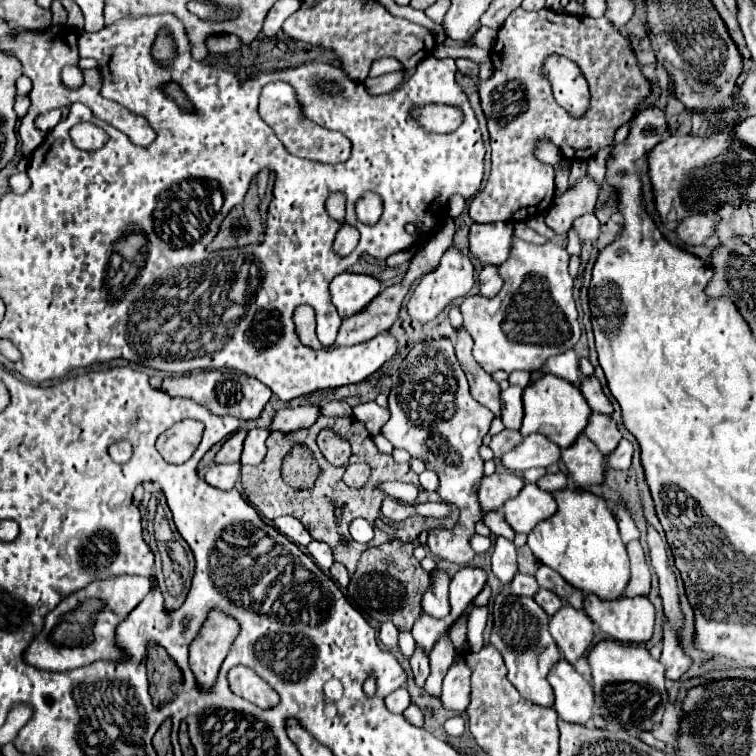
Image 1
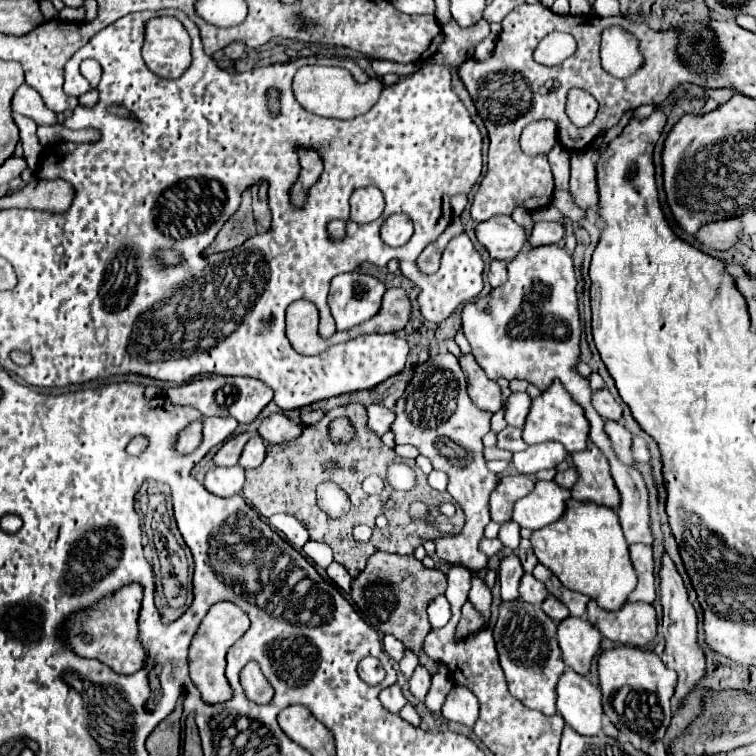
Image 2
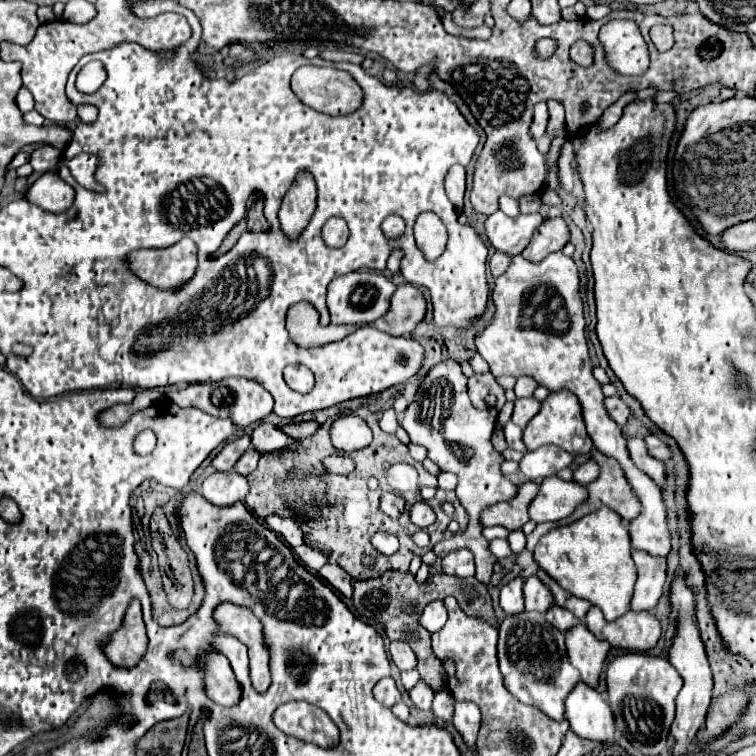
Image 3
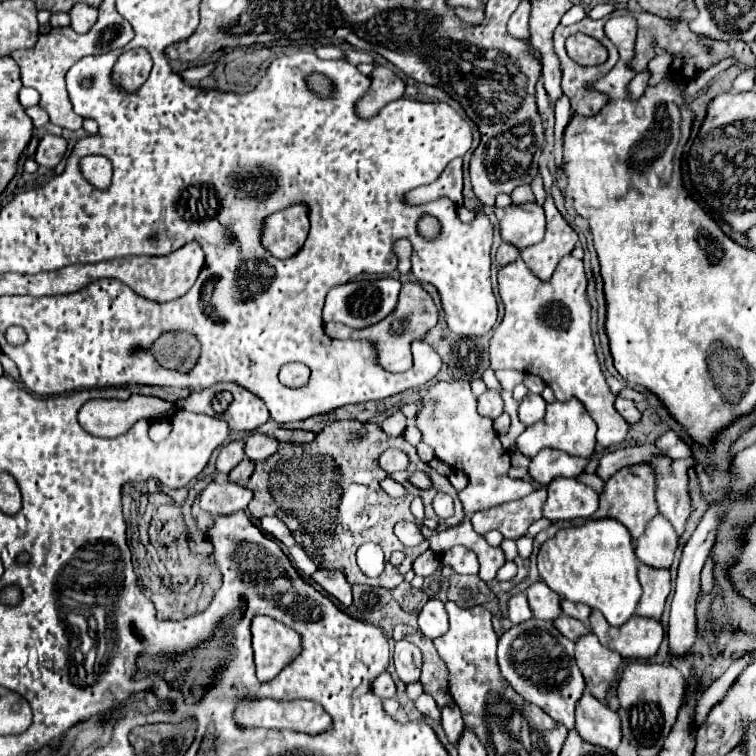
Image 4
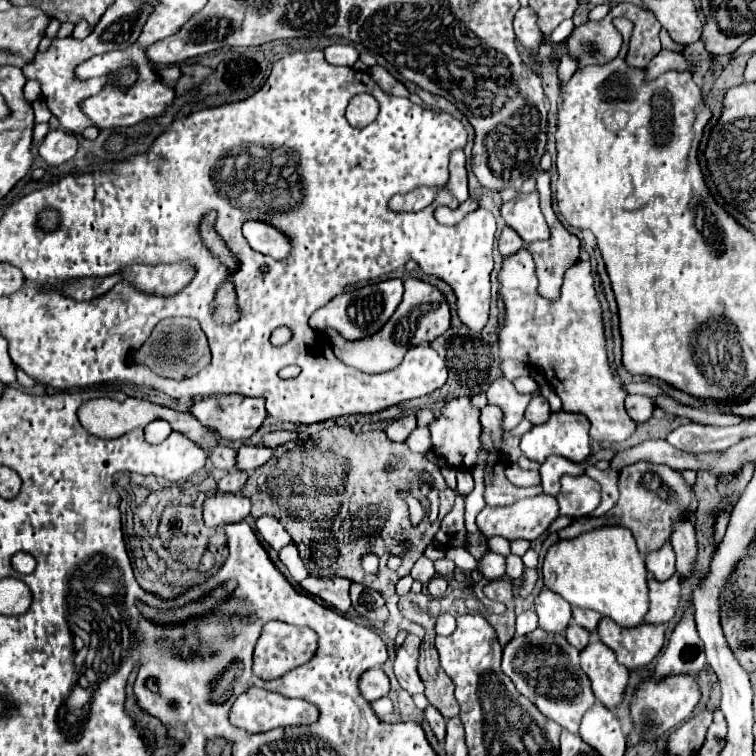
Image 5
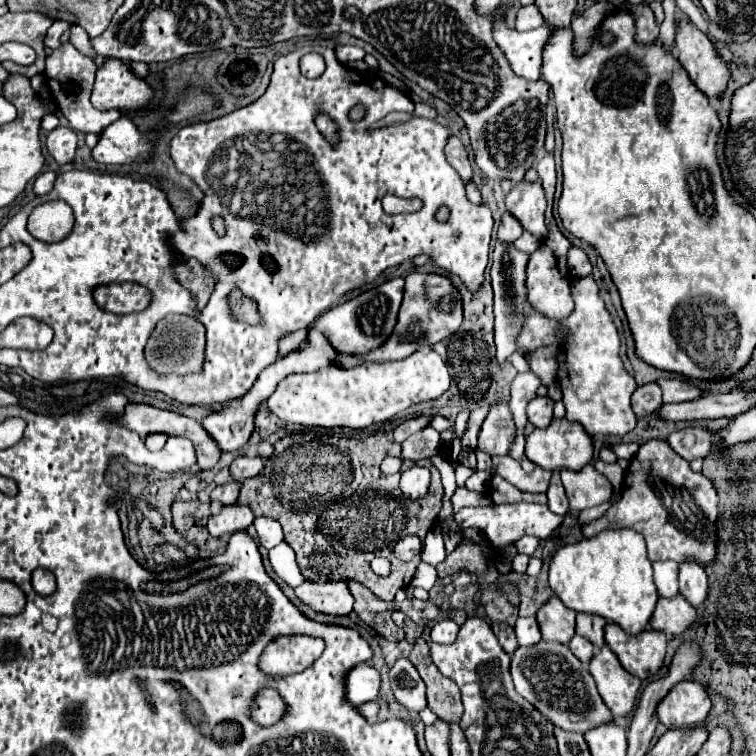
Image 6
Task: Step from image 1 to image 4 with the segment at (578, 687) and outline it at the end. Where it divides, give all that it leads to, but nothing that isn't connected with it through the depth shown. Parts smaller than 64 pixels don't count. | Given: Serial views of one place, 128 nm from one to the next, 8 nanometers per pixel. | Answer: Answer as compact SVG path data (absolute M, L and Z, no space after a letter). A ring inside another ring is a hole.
M586 692L576 706L576 732L590 744L616 752L620 744L620 718Z

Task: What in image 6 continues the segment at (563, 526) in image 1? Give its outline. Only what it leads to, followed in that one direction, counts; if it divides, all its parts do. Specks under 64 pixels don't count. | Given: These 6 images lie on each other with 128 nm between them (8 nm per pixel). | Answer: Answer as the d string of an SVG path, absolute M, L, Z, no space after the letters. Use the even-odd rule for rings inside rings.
M630 528L604 530L596 538L586 538L556 550L550 562L550 588L568 608L604 616L632 636L646 630L658 600L646 542Z

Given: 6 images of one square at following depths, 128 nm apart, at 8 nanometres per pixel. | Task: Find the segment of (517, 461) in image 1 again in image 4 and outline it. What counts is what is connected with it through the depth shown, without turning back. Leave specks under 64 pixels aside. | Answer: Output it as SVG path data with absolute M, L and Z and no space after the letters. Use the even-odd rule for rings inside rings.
M546 448L540 452L532 462L530 462L530 476L542 484L548 486L554 478L558 476L568 476L568 478L578 478L588 464L588 458L574 458L568 456L560 450Z

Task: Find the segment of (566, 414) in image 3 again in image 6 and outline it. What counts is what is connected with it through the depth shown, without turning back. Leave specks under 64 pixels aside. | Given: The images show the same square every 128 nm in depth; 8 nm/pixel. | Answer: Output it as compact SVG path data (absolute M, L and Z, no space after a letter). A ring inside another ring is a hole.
M552 420L552 424L544 430L536 428L526 438L526 458L540 466L542 470L582 470L592 462L592 438L580 428L580 424L572 424L570 420Z

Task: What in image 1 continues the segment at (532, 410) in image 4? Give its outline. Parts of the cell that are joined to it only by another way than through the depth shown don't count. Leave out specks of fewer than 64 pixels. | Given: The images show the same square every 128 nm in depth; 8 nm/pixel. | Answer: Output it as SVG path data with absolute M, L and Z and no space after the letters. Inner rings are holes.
M520 386L502 390L502 422L510 430L520 430L522 424L522 392Z

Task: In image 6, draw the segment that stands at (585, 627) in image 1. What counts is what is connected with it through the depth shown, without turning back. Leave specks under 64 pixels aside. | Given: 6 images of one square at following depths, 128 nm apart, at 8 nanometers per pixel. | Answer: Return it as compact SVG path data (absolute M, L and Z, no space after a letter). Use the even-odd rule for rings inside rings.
M608 646L594 654L588 668L596 680L602 700L608 704L612 714L616 718L626 718L634 710L642 680L626 672Z

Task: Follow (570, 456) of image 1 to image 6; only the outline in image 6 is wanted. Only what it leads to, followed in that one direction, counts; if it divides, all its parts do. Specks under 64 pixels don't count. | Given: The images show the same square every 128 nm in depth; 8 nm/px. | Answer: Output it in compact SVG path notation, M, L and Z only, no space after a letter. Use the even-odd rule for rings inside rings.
M652 438L644 442L630 460L624 474L622 498L610 506L602 518L586 524L582 532L586 538L592 538L608 528L634 528L644 536L652 562L694 560L706 568L716 558L718 514L718 494L714 484L704 474L692 472L690 462L680 458L666 440Z

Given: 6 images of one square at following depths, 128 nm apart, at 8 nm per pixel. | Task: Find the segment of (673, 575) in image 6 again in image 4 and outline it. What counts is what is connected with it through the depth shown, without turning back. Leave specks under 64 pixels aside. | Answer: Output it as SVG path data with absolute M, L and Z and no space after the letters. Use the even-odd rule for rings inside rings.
M656 514L656 520L648 524L648 532L644 532L644 536L640 536L640 540L636 542L636 556L650 568L670 568L676 546L676 532L672 532L668 520Z

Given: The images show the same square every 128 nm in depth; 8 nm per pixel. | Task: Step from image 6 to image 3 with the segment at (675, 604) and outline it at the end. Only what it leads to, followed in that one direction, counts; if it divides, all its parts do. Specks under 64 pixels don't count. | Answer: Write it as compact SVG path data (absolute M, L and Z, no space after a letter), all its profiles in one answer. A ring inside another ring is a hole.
M632 552L634 564L638 568L636 590L632 598L632 610L652 612L664 592L666 582L666 560L646 556L646 552Z

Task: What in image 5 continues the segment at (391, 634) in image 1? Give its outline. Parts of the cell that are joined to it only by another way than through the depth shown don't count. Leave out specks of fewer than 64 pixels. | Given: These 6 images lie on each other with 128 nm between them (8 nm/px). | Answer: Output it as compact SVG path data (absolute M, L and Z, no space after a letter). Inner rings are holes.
M406 636L404 644L398 650L396 660L394 660L394 676L396 676L398 684L412 696L424 692L424 684L422 684L418 670L416 670L418 648L420 648L420 638Z

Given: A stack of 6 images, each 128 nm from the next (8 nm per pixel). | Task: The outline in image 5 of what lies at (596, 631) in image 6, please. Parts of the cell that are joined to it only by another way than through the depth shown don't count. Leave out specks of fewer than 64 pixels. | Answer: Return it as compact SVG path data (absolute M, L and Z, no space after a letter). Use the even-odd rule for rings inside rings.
M574 608L572 612L574 612L574 624L578 624L578 626L590 630L590 632L596 630L596 626L602 618L598 612L584 612L584 608Z

